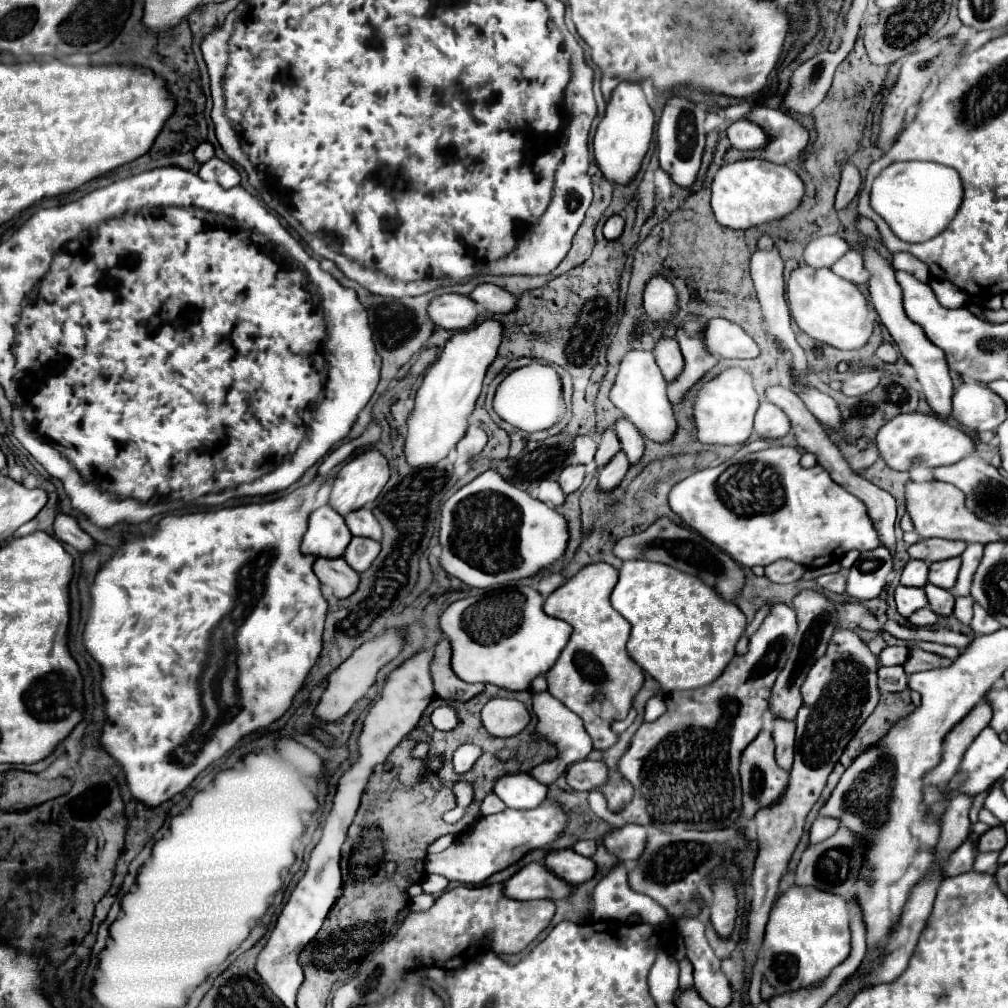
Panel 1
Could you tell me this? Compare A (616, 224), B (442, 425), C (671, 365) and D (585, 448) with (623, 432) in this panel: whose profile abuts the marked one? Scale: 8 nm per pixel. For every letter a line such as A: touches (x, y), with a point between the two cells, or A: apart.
A: apart
B: apart
C: apart
D: apart

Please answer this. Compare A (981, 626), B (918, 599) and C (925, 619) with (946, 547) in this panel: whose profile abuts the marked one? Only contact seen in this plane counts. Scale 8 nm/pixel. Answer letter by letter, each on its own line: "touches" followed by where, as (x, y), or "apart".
A: apart
B: apart
C: apart

